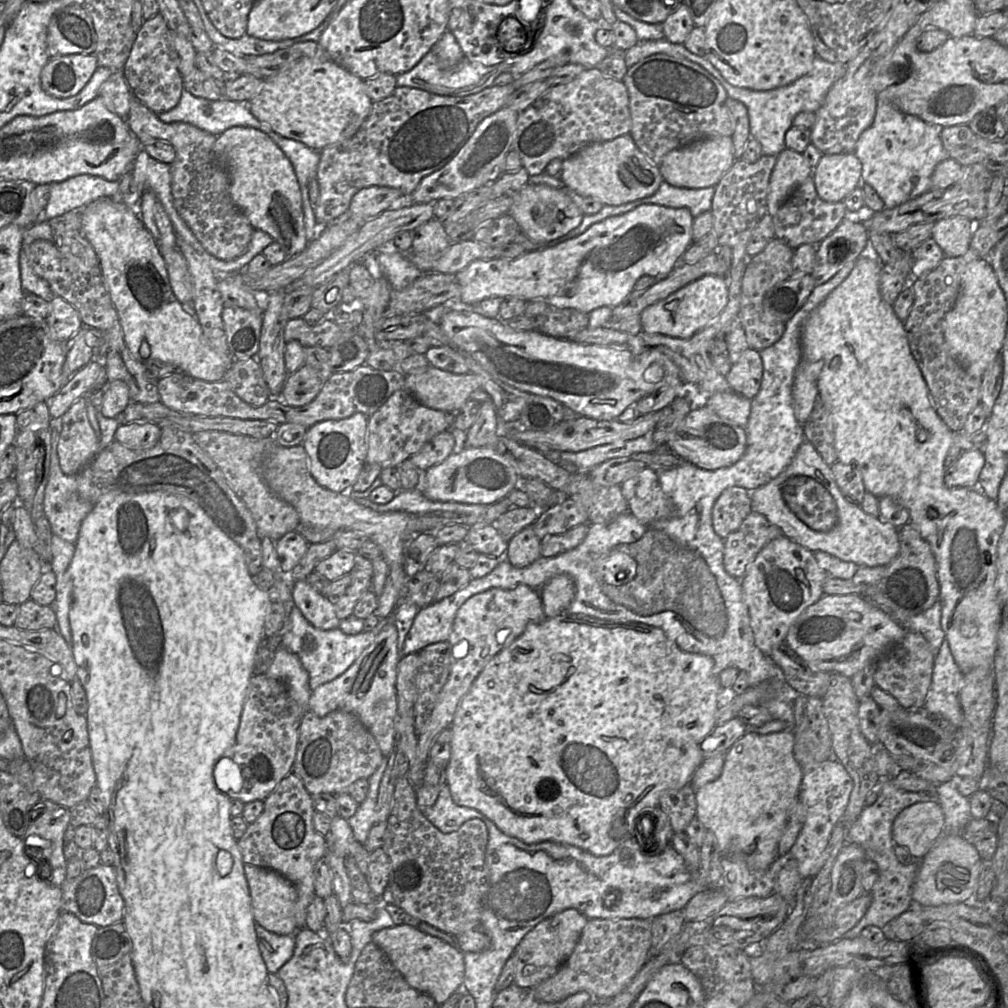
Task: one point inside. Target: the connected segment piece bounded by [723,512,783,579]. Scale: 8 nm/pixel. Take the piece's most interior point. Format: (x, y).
(741, 547)

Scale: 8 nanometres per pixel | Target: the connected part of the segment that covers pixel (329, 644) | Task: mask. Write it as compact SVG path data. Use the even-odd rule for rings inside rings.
M292 607L288 619L287 613L283 628L277 633L281 636L281 648L295 654L309 674L309 686L313 691L320 685L332 681L343 674L356 659L371 645L387 624L387 619L381 618L375 628L356 635L348 635L340 628L321 630L310 624L298 608Z

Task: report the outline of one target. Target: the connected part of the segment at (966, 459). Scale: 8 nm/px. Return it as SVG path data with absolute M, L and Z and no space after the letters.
M982 449L965 450L958 462L946 469L945 485L950 488L978 488L979 476L984 464L985 457Z

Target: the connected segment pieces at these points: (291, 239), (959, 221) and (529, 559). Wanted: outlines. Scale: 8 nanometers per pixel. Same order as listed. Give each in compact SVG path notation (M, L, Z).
M232 127L219 135L213 145L218 160L223 162L230 176L230 195L254 230L270 235L279 243L288 258L302 253L307 245L300 187L293 167L279 147L265 133L251 127Z
M955 216L939 220L932 230L932 239L943 250L945 257L963 256L970 248L975 223Z
M526 527L508 541L504 558L514 567L527 567L541 557L540 544L532 527Z

